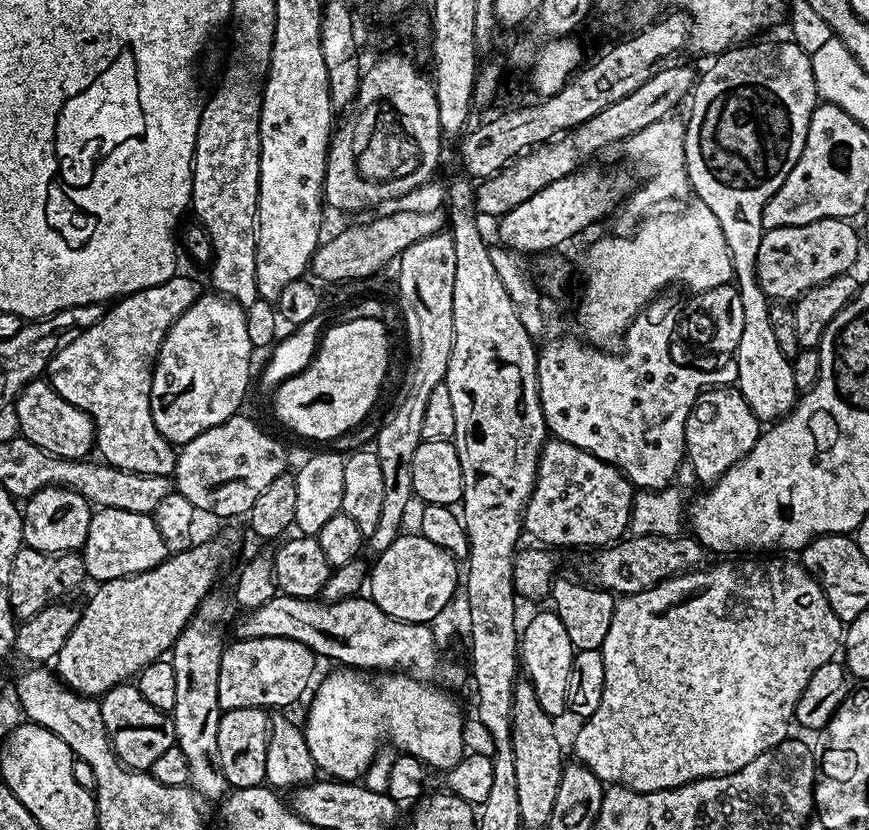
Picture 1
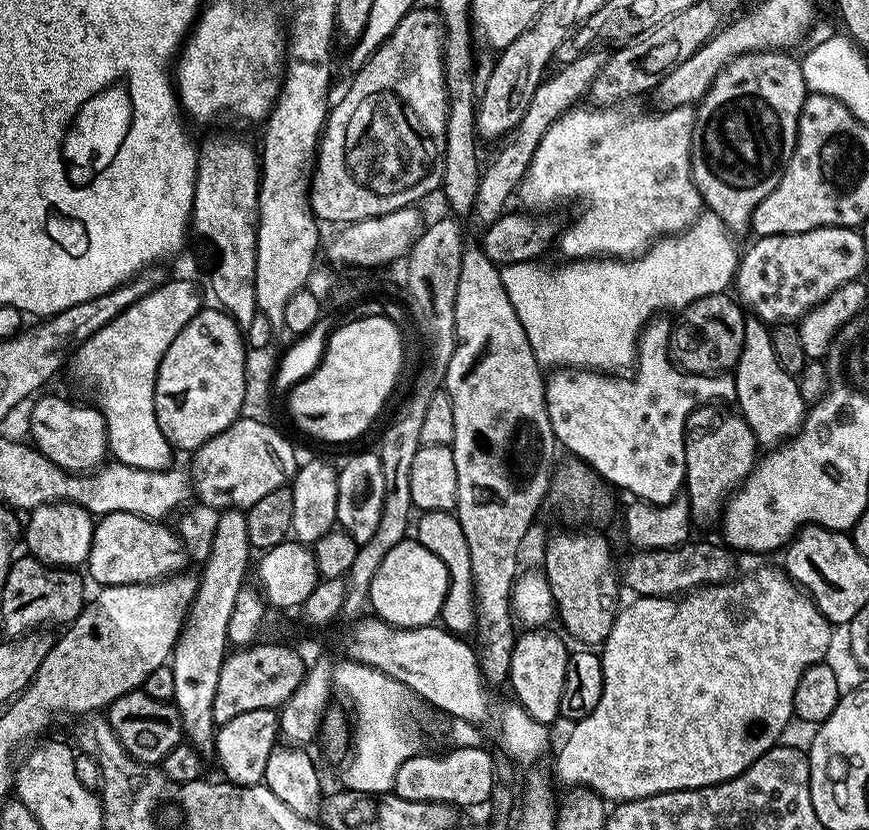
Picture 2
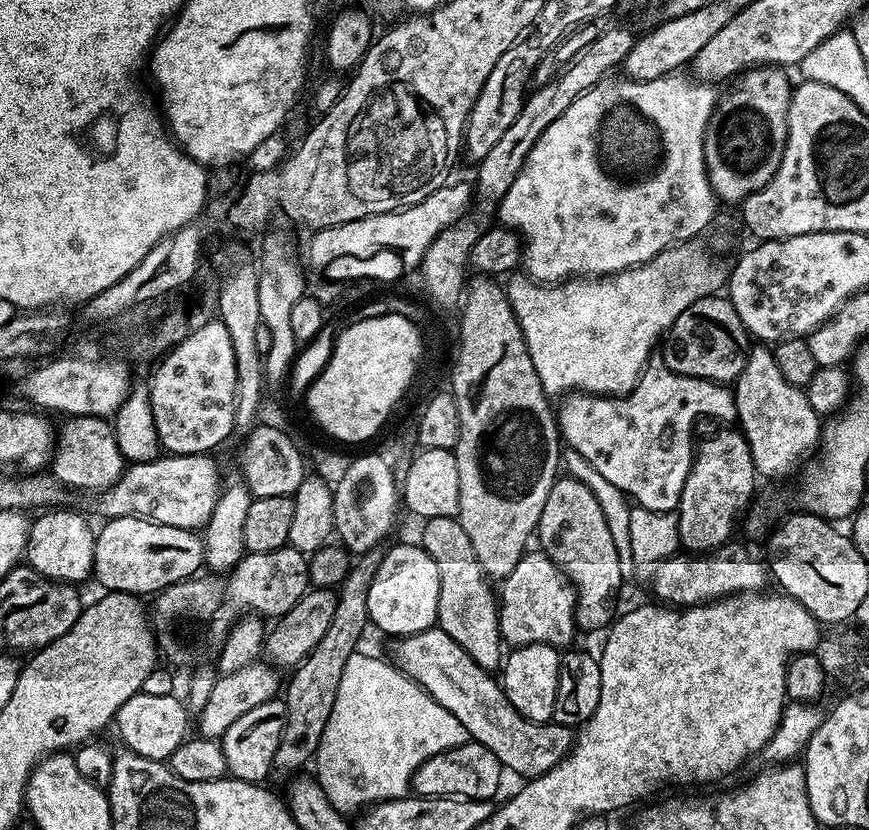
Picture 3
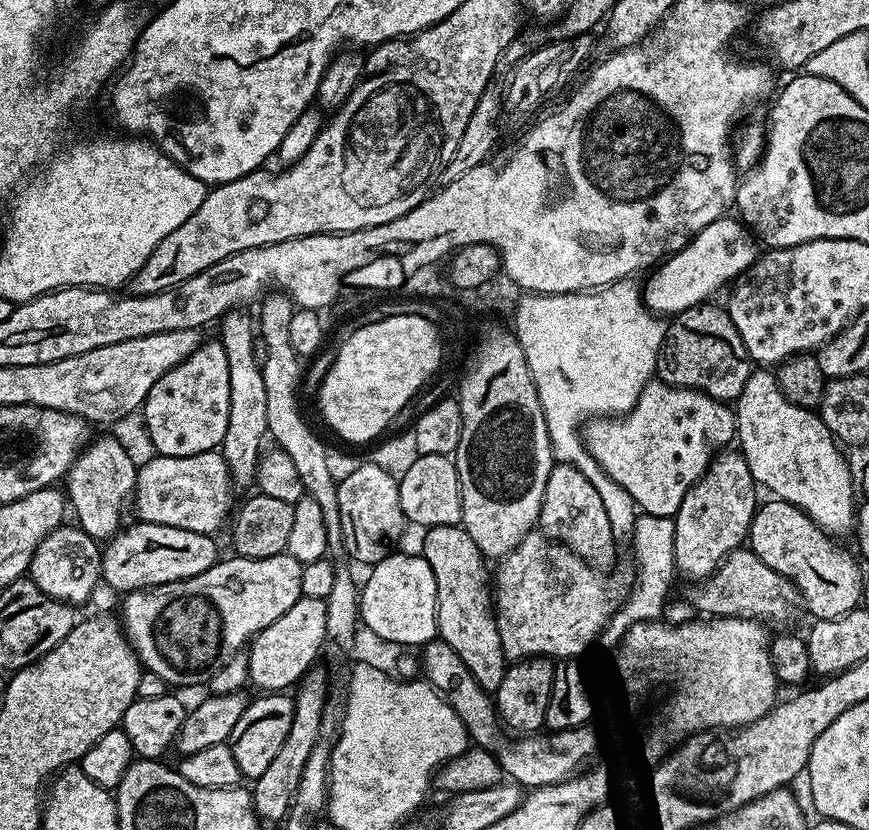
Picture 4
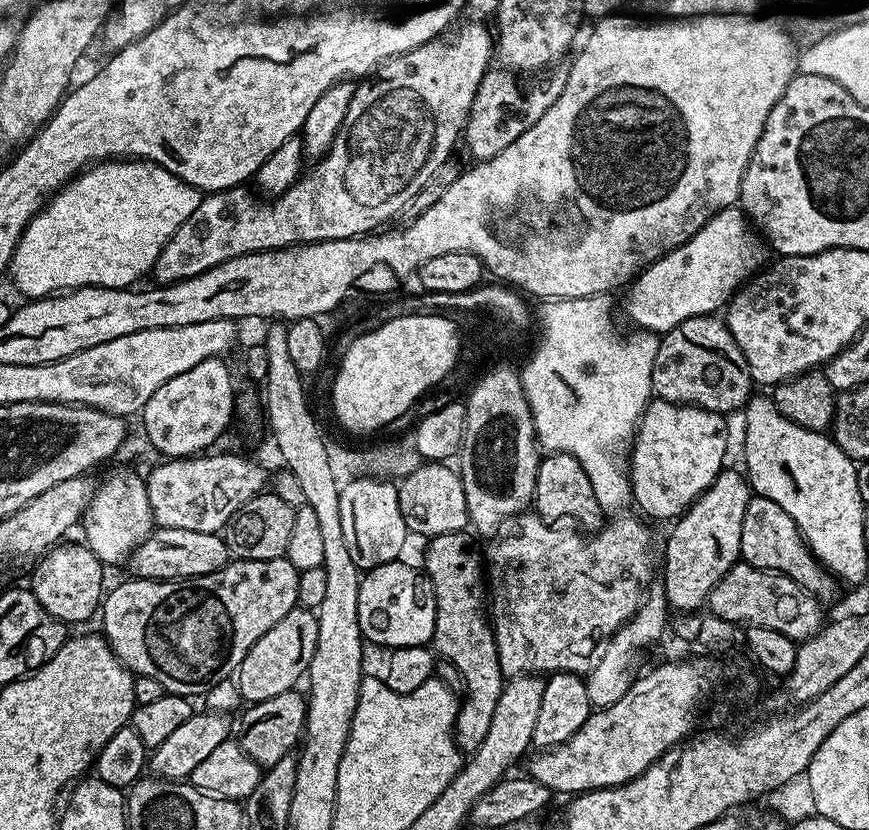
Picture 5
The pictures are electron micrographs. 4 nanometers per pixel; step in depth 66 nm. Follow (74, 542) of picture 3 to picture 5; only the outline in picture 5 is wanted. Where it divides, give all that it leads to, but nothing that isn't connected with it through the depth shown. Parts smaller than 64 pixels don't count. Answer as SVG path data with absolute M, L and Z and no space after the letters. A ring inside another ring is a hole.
M61 542L48 549L39 560L36 561L32 572L32 584L30 591L36 595L40 605L55 620L61 620L66 626L80 624L97 615L102 604L102 597L106 592L104 584L104 572L106 566L94 555L87 544L77 542L68 544Z

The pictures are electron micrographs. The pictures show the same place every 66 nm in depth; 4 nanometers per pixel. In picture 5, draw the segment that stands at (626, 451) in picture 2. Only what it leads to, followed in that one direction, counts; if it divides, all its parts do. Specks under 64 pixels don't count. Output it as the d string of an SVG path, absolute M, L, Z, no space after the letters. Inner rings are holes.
M659 398L653 399L645 408L643 416L640 417L640 422L634 437L634 443L630 448L630 475L632 478L632 499L635 507L641 508L645 512L645 517L653 516L656 520L668 520L667 522L675 521L686 509L694 503L704 491L714 482L714 478L725 467L724 455L728 452L728 424L723 415L718 412L711 412L705 408L696 408L692 404L671 404L668 400Z

